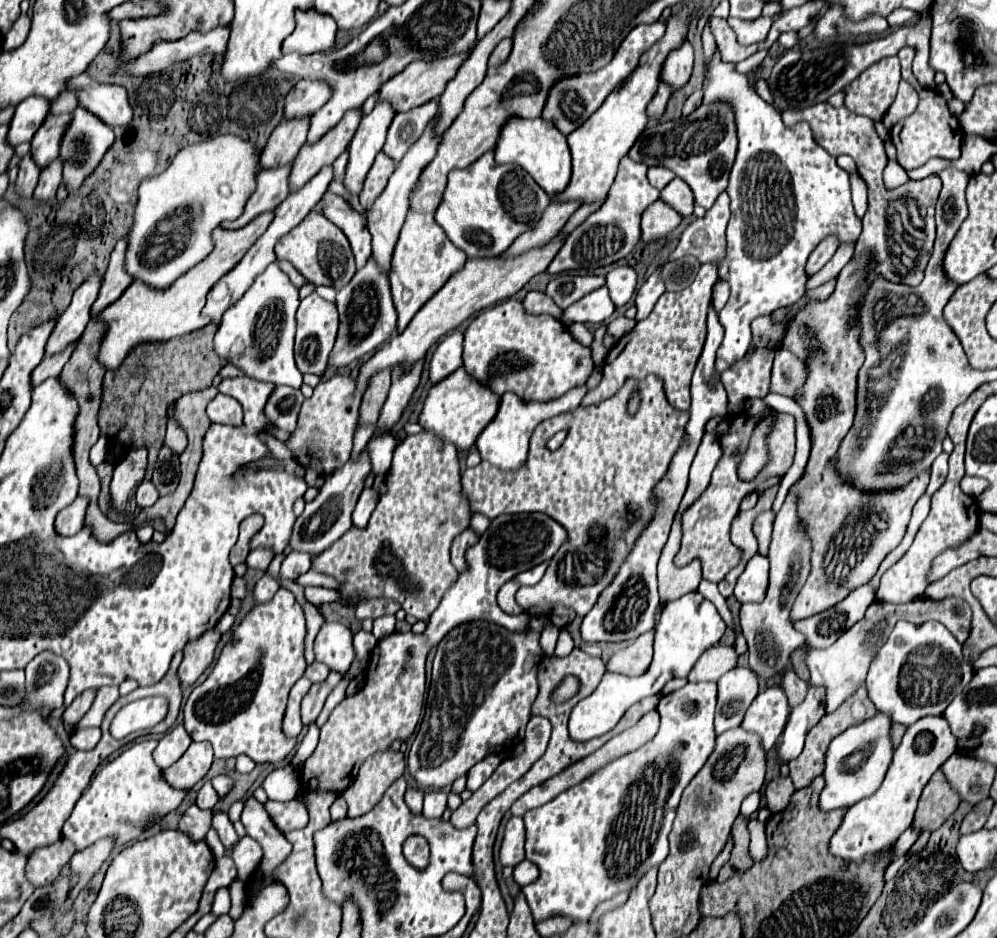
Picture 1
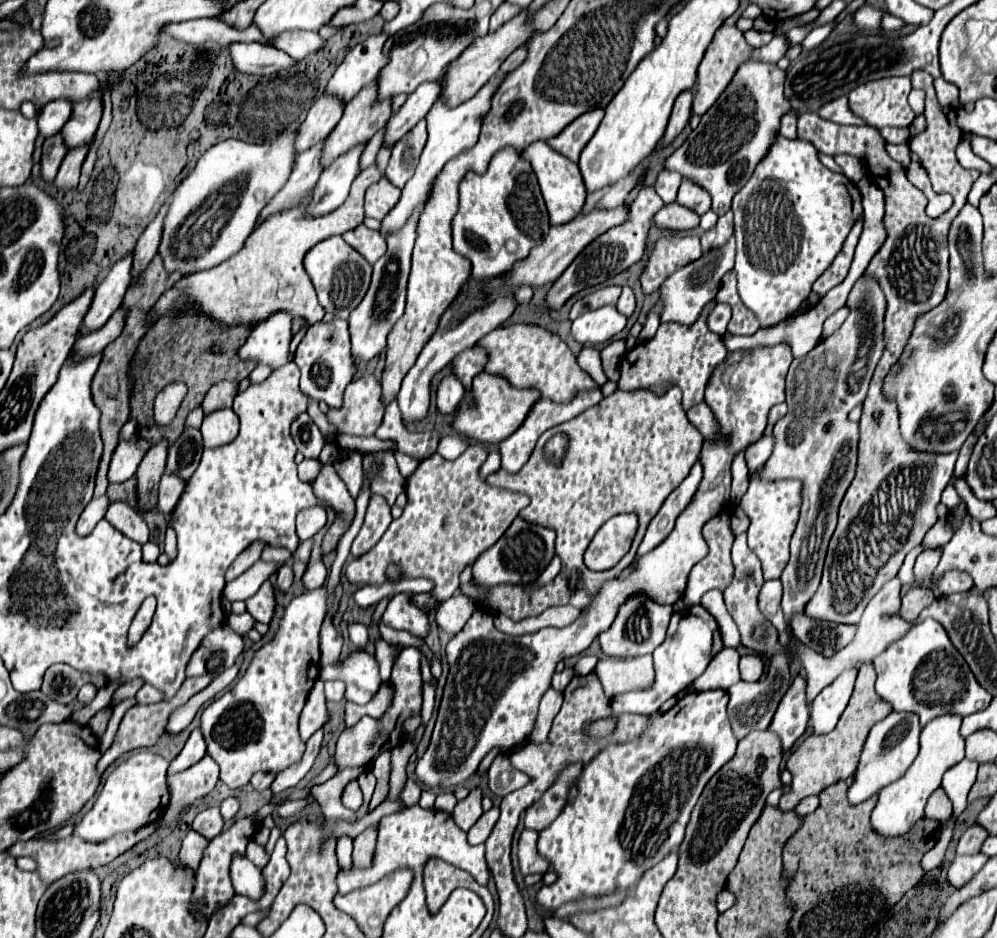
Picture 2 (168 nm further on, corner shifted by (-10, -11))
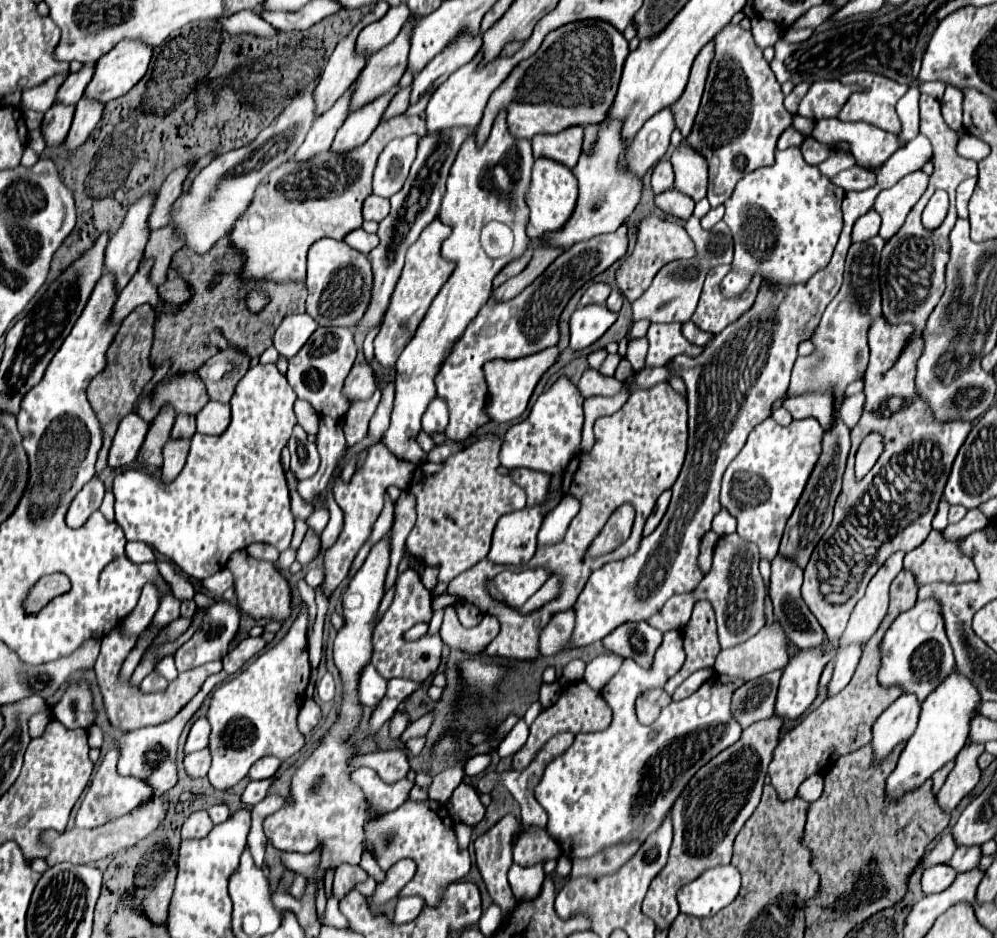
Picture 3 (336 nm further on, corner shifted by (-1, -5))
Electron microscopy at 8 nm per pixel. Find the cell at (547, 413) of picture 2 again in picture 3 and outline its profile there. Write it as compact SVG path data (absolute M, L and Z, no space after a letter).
M561 377L549 391L545 391L535 401L529 417L507 431L499 453L501 465L507 469L559 473L567 467L571 455L579 451L581 429L583 429L583 397L567 377Z

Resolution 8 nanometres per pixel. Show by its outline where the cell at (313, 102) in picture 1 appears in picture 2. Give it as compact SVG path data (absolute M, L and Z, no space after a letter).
M380 33L356 45L334 71L324 95L332 95L346 105L352 97L360 93L362 87L372 83L378 77L380 69L388 63L388 57L382 55L382 45L386 39L388 37Z

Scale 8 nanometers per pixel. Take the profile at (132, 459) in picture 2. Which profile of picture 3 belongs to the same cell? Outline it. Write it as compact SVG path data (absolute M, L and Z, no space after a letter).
M135 413L127 415L121 421L117 435L113 439L113 447L109 451L109 467L113 469L127 467L137 457L137 451L145 441L147 429L149 429L149 423L145 423L139 415Z

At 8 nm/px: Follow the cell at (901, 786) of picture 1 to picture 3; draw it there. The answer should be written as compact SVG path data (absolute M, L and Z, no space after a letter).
M957 669L955 673L951 673L951 677L947 677L947 681L943 681L943 685L939 685L939 689L935 689L935 693L929 693L929 697L923 701L923 707L921 707L919 725L911 735L911 739L907 741L895 771L887 779L887 795L891 799L897 799L917 789L937 769L941 769L947 761L957 757L957 753L967 743L969 725L971 725L971 719L977 715L979 701L981 701L981 695L975 689L975 685L967 681L967 677L961 677Z

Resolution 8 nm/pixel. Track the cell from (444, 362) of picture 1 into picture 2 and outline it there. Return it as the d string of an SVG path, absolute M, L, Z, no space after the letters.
M450 373L448 377L444 377L444 379L440 381L436 403L438 403L438 409L440 409L442 413L454 413L462 397L464 397L464 385L462 385L462 381L456 377L456 373Z

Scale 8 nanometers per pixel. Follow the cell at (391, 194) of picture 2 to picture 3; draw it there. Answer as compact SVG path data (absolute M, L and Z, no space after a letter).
M371 195L365 199L365 205L363 205L363 217L367 221L383 221L389 213L389 199L383 199L383 197L377 197L377 195Z

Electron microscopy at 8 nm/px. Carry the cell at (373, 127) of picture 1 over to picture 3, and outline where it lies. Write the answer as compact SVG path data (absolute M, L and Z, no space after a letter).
M481 35L479 37L461 37L461 41L455 41L451 49L443 49L439 57L433 57L429 65L415 75L413 79L413 91L411 91L411 103L415 103L419 97L435 91L447 77L463 67L467 61L471 61L479 53Z

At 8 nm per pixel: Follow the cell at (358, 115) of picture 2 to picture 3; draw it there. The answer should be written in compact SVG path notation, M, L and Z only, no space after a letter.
M403 25L401 33L389 45L369 57L365 69L357 79L357 89L351 99L351 111L367 105L369 101L377 99L399 83L407 69L407 53L411 47L409 39L411 29Z

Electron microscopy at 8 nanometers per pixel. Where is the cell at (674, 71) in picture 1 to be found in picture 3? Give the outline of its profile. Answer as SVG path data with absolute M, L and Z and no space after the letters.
M669 109L653 115L635 135L625 157L625 165L631 167L637 177L643 177L665 155L673 129L675 121Z

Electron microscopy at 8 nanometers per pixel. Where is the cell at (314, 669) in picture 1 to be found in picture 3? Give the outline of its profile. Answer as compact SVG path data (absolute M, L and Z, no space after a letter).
M325 673L325 677L317 685L317 695L321 701L331 701L335 697L335 681L331 673Z

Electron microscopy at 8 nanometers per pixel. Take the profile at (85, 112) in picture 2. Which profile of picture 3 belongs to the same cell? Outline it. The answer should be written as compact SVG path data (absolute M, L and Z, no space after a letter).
M123 39L107 55L103 55L97 61L95 75L85 89L85 95L95 99L95 101L101 101L101 103L107 103L111 99L117 99L117 97L125 95L131 87L135 87L135 83L139 83L143 79L143 75L147 73L151 57L153 57L153 47L151 45L147 45L139 39Z

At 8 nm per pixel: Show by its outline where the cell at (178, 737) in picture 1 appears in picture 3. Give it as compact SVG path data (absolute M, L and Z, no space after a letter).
M205 717L197 719L189 731L187 743L185 743L185 753L193 753L199 749L205 749L209 743L209 733L211 733L211 725Z

